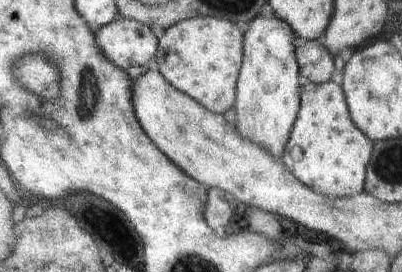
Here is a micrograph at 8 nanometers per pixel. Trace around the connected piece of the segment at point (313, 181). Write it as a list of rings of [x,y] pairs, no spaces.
[[[338,79],[299,88],[300,108],[281,161],[306,188],[330,198],[348,198],[364,191],[366,168],[374,143],[350,120]]]

